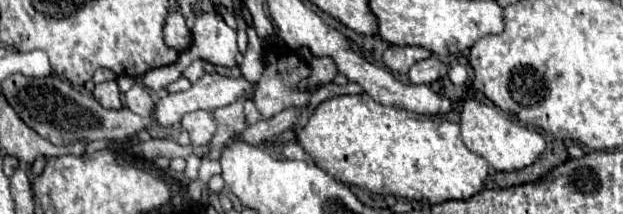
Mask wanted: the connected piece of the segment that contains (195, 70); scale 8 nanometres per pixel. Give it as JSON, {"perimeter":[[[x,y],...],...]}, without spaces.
{"perimeter":[[[198,58],[198,60],[194,60],[182,74],[184,74],[190,82],[196,82],[196,80],[200,80],[200,76],[204,76],[204,64],[206,64],[206,60]]]}

